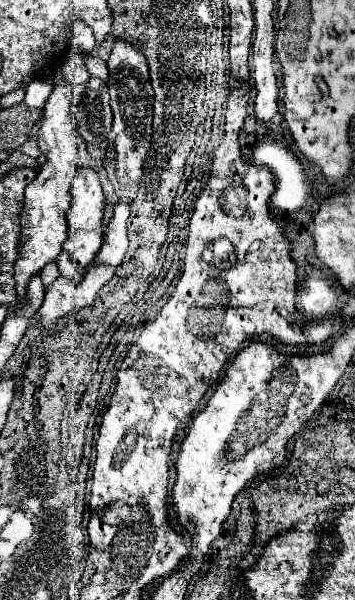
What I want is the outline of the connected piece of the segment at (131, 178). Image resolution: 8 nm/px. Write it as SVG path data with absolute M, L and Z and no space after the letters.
M117 38L107 60L109 94L113 108L113 146L117 148L117 180L123 186L135 184L143 172L143 160L151 146L151 118L153 118L153 88L145 54L125 38Z

